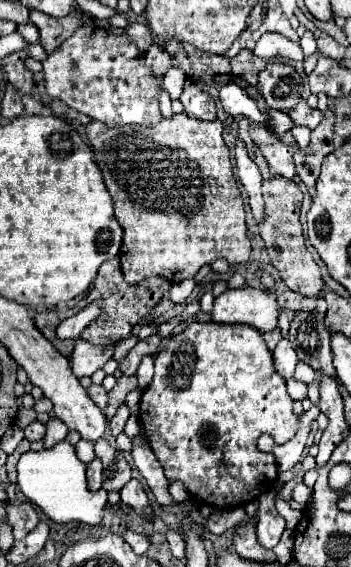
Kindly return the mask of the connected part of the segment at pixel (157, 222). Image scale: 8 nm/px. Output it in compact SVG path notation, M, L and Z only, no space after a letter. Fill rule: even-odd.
M173 114L171 118L161 118L159 124L153 124L153 126L143 126L143 128L107 128L105 124L99 124L99 122L91 122L87 124L87 138L91 142L91 148L93 148L93 156L95 156L95 162L97 166L101 168L103 172L103 178L105 178L105 186L113 198L113 204L115 204L115 216L123 228L123 244L121 244L121 272L125 276L125 282L127 284L139 284L141 280L149 278L149 276L163 276L171 282L179 282L183 278L189 278L189 276L195 276L197 270L217 258L227 258L229 264L239 264L239 262L247 262L247 258L251 256L251 240L247 236L247 224L245 224L245 208L243 208L243 200L241 200L241 192L239 192L239 186L237 186L237 180L233 176L233 170L231 170L231 162L229 162L229 148L227 144L223 142L223 124L221 120L211 120L211 122L203 122L203 120L193 120L189 118L187 114ZM183 190L197 190L199 196L195 196L195 204L193 202L187 202L185 198L181 198L179 192Z

